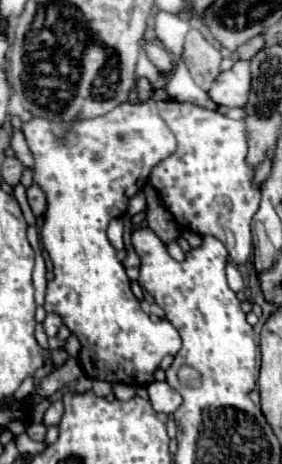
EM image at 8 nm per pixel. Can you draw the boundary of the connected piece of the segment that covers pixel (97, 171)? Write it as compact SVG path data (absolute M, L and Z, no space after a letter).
M154 99L136 105L122 103L122 107L116 107L98 119L78 123L30 119L22 125L22 131L34 155L34 181L44 189L48 201L42 227L42 245L54 265L54 281L48 283L44 309L48 313L58 313L64 319L64 325L80 341L78 363L86 377L108 383L126 383L132 387L148 387L154 381L154 371L160 367L160 361L166 355L178 353L180 335L168 321L156 325L142 311L140 301L130 289L124 265L116 259L116 249L106 237L106 227L110 219L126 213L130 191L132 197L142 191L154 163L174 153L174 133L160 119Z

